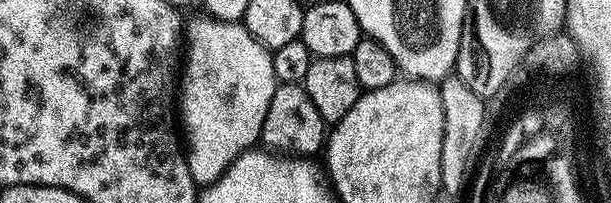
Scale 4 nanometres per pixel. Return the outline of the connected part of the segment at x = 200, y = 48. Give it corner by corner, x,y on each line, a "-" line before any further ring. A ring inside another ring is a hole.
196,17
192,22
186,25
186,60
182,65
182,80
178,85
178,113
182,118
182,129
188,132
188,141
186,137
186,156
188,166
190,167
190,175
197,186
203,187
217,181
224,172
230,168
241,155
248,152
259,142
260,132
262,131
262,123
266,119
266,111
270,107
270,99
274,95
277,87
277,79
274,75
274,63
272,62
272,53
265,49
262,43
258,43
258,39
254,39
254,35
250,35
250,31
243,23
213,23
211,20

